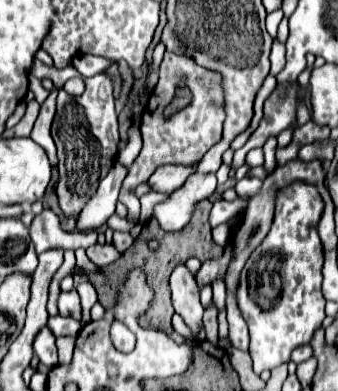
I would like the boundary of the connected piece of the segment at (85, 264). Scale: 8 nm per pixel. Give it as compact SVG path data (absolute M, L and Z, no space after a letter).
M75 250L75 256L77 256L77 268L81 268L81 270L85 270L85 272L99 272L99 266L95 266L95 264L87 258L85 250Z

